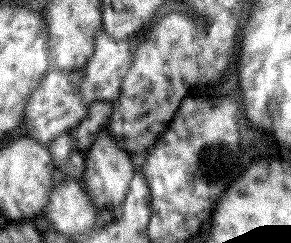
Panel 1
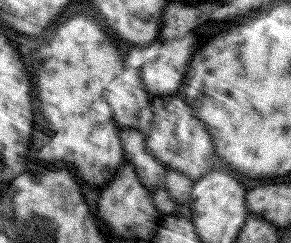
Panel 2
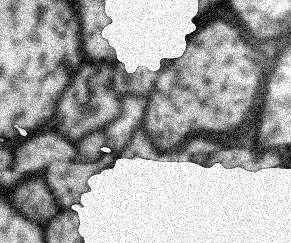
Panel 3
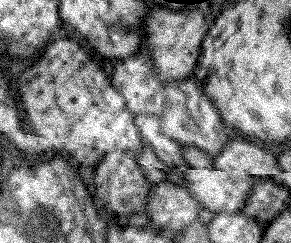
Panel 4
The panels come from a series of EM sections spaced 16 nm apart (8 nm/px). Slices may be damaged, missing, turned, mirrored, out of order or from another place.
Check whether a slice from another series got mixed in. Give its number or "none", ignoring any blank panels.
none

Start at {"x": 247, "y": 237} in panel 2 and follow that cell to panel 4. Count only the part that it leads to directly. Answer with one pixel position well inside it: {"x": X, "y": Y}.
{"x": 268, "y": 201}

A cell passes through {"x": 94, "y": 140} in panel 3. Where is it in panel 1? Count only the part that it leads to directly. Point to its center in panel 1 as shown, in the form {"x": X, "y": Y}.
{"x": 61, "y": 150}

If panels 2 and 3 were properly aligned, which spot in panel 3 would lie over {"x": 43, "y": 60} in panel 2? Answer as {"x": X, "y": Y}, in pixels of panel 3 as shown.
{"x": 253, "y": 60}

